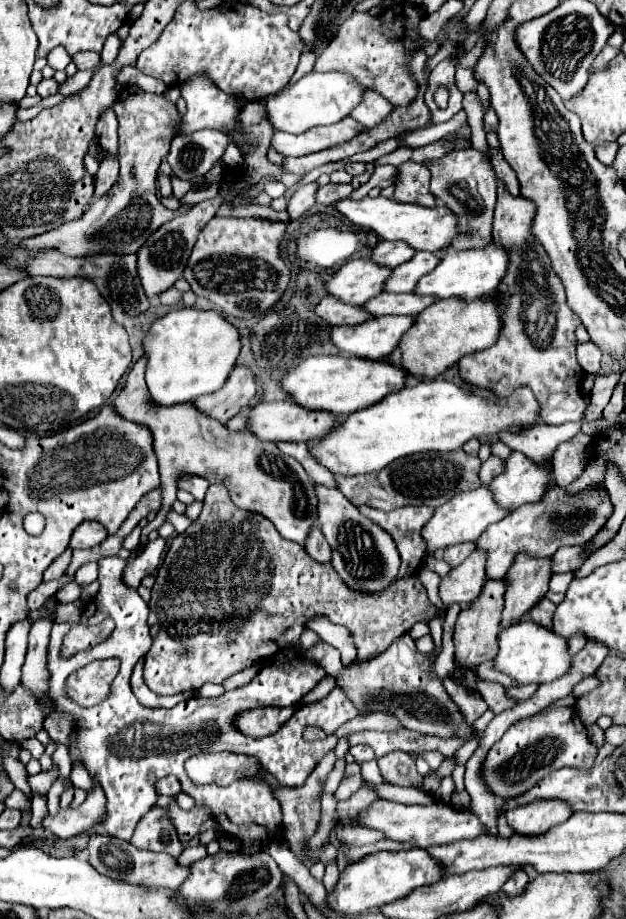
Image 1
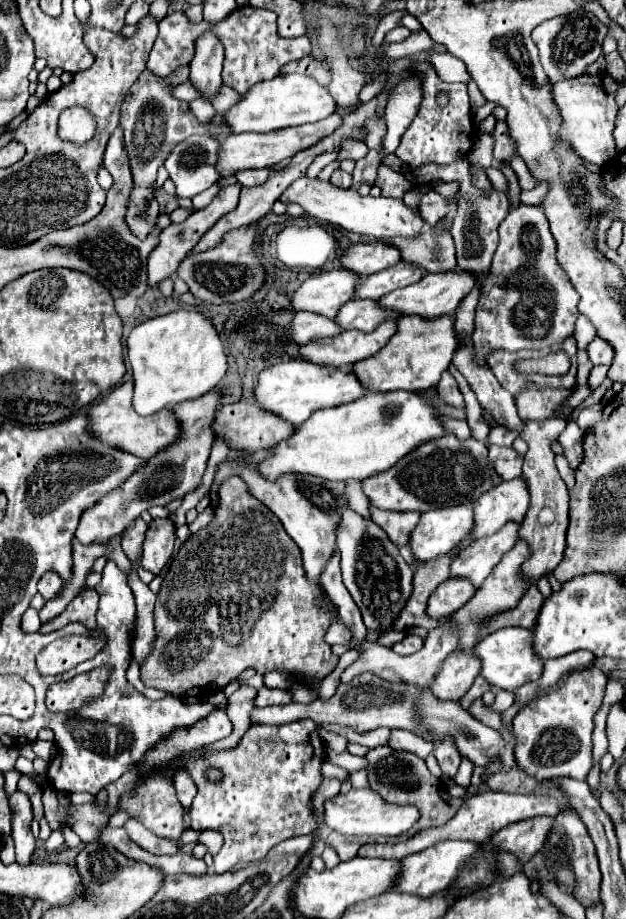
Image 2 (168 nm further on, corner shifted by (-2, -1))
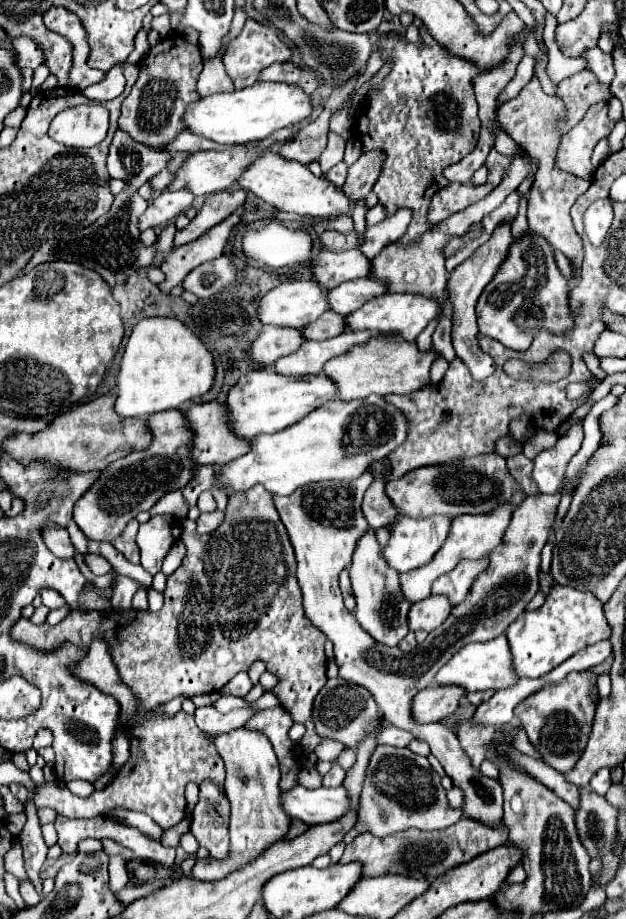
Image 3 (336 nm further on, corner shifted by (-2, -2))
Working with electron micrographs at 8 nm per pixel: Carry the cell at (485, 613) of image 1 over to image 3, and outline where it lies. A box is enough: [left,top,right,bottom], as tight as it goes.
[413,685,463,723]

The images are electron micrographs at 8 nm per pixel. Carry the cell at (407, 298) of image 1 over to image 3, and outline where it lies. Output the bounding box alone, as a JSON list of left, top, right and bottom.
[303,311,347,341]

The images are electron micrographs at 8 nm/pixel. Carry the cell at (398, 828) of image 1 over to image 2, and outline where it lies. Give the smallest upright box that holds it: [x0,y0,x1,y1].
[323,788,419,836]

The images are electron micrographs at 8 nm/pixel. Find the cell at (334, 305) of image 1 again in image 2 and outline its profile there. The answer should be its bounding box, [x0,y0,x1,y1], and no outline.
[291,312,339,344]

